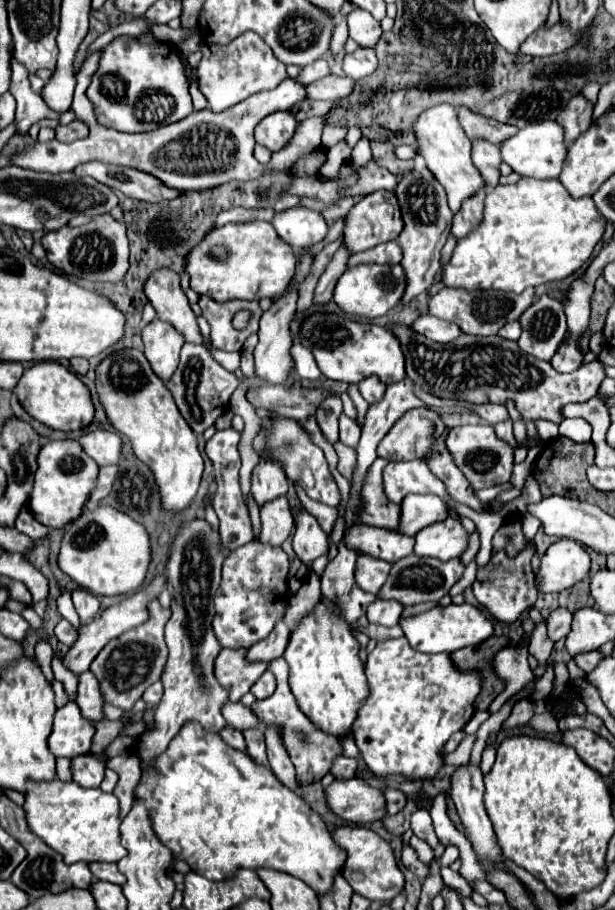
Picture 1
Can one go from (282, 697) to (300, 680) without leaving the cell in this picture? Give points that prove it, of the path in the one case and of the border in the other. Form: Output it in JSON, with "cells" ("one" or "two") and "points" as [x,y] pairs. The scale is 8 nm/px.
{"cells":"two","points":[[283,657],[289,665],[289,682],[300,709],[310,718],[312,723],[315,723],[321,730],[324,730],[324,733],[331,733],[341,738]]}

